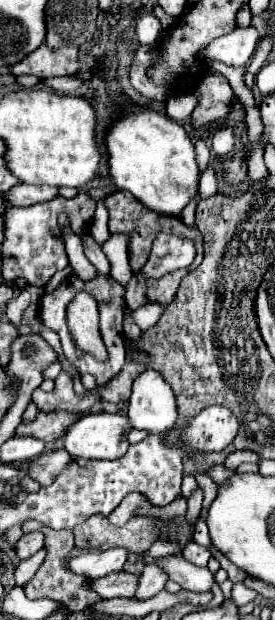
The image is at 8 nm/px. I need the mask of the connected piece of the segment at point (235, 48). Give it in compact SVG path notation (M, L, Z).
M252 26L236 28L234 32L220 36L212 40L206 48L202 48L202 56L224 62L228 66L244 66L252 58L256 42L258 42L256 28Z

